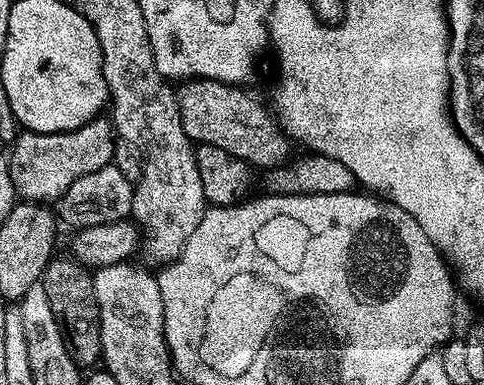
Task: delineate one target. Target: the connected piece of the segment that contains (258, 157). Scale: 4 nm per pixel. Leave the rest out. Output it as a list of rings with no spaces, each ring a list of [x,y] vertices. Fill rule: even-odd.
[[[193,79],[181,84],[176,102],[182,115],[182,127],[193,143],[222,147],[222,151],[247,161],[252,167],[279,167],[289,160],[288,152],[294,148],[293,142],[280,128],[273,110],[265,102],[264,106],[258,98],[251,97],[246,90],[221,81]]]

